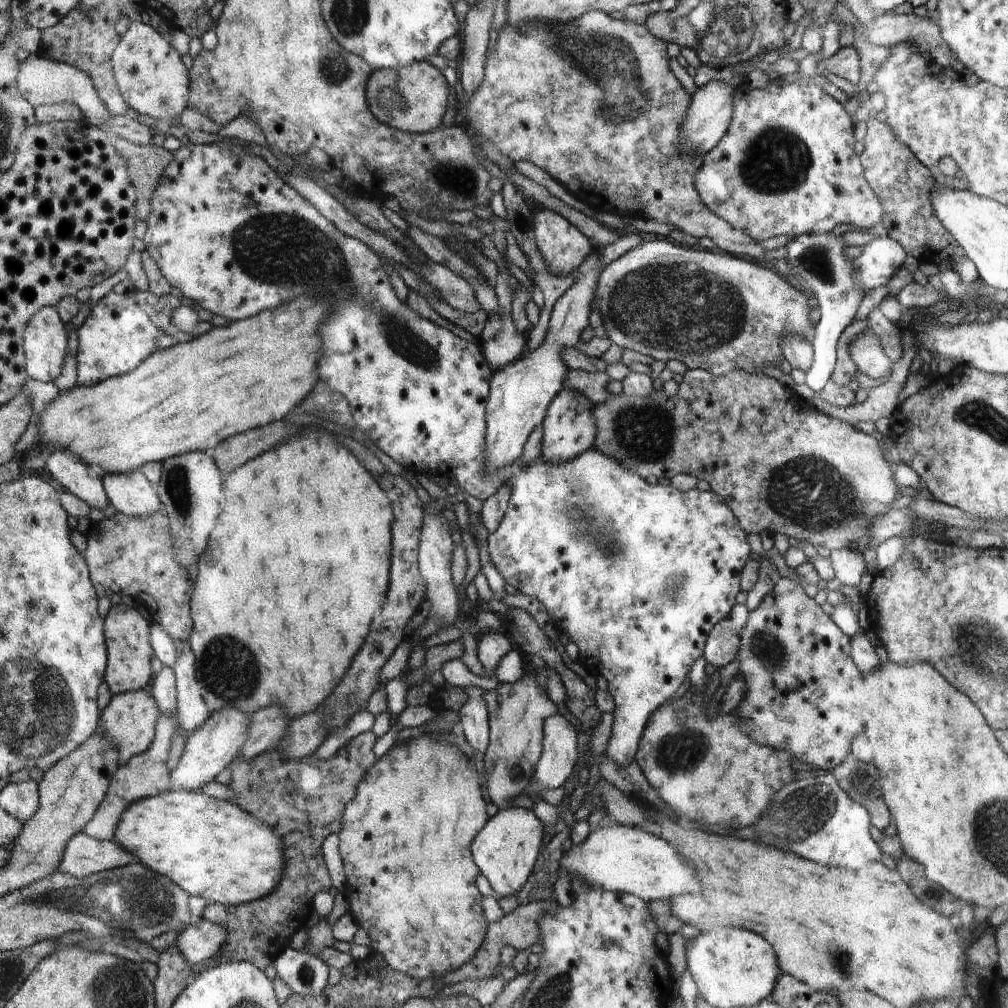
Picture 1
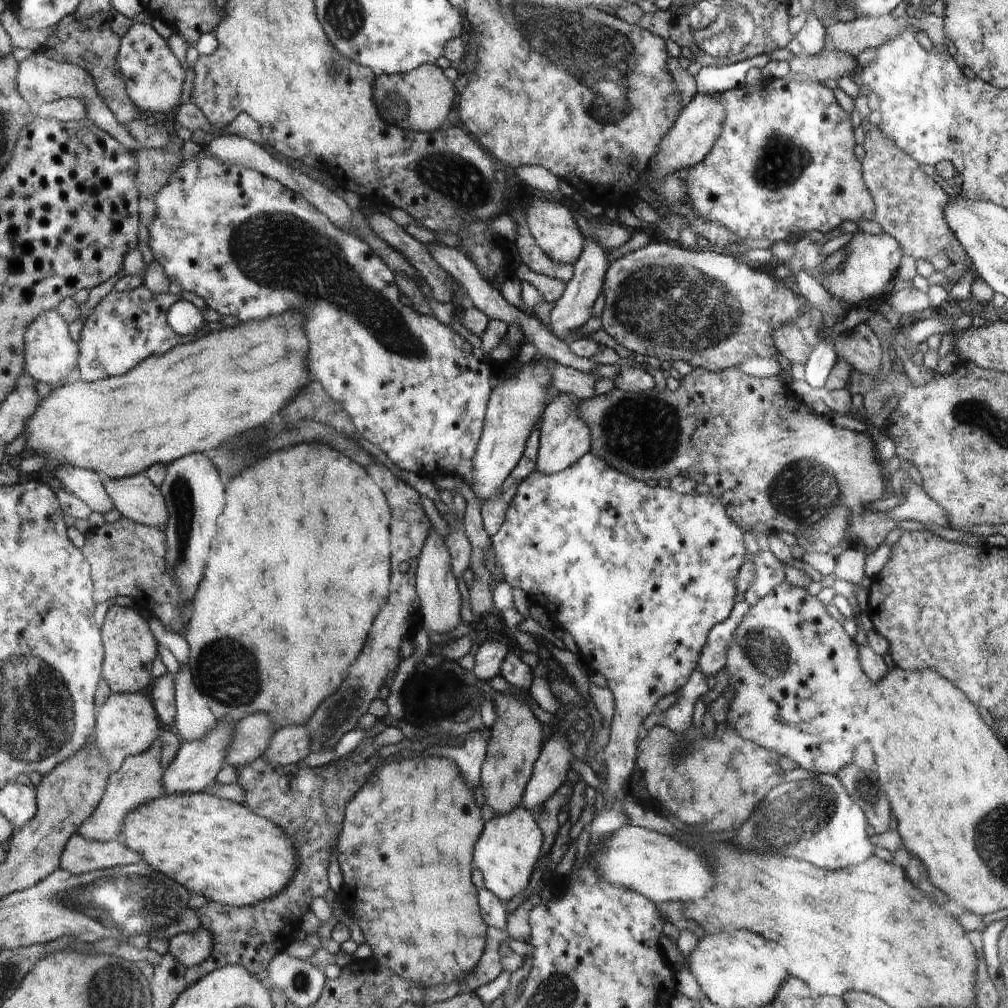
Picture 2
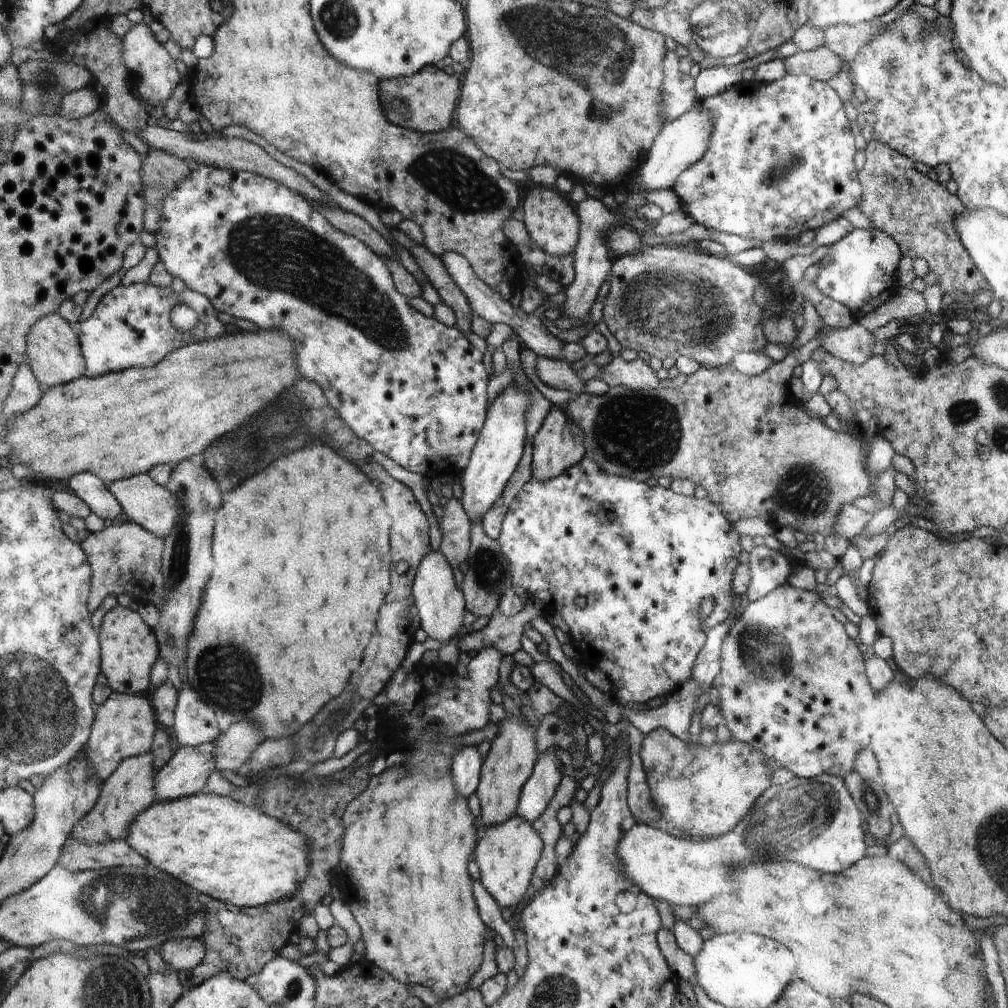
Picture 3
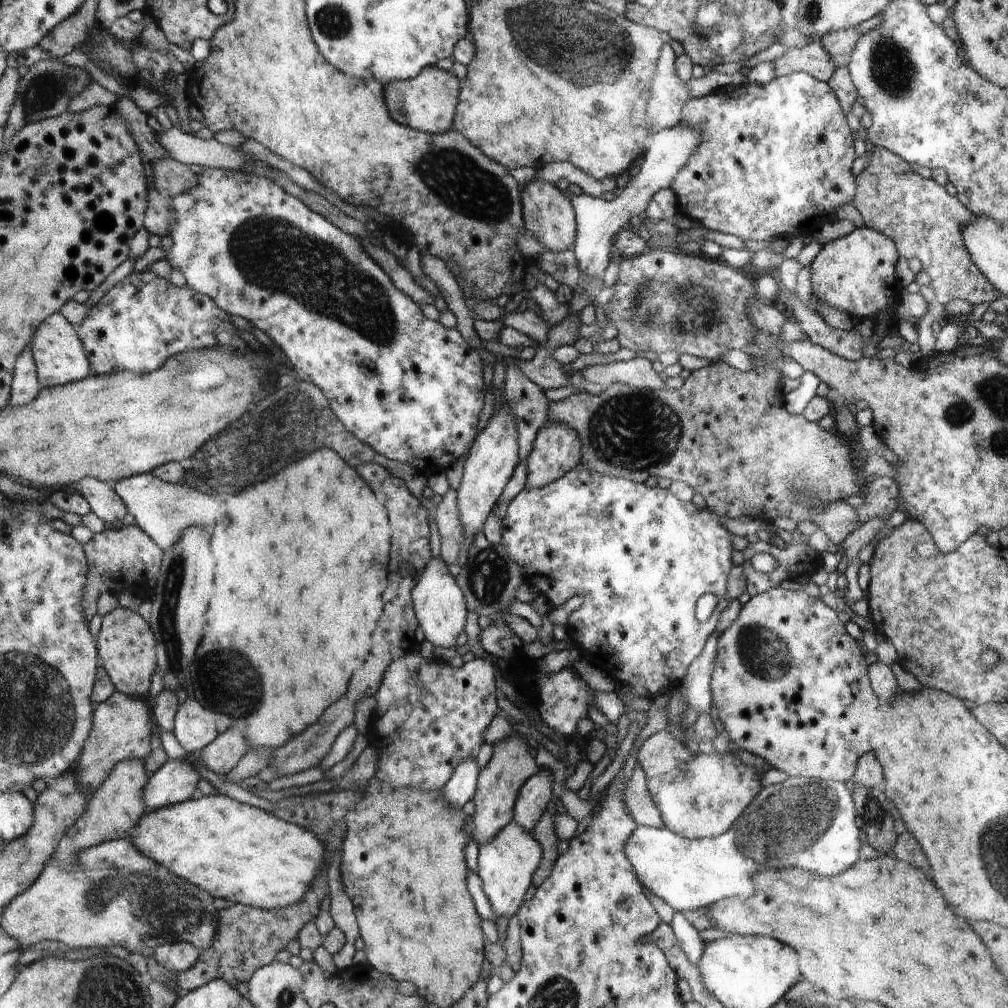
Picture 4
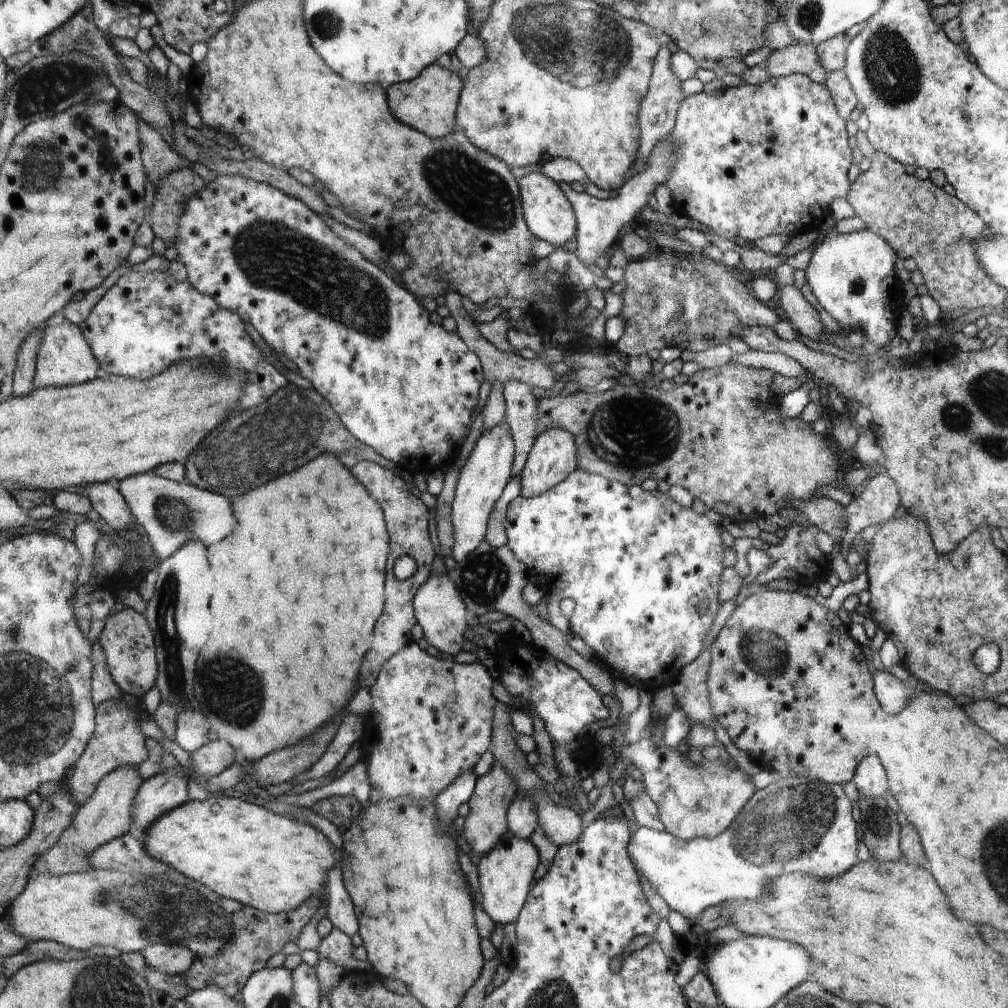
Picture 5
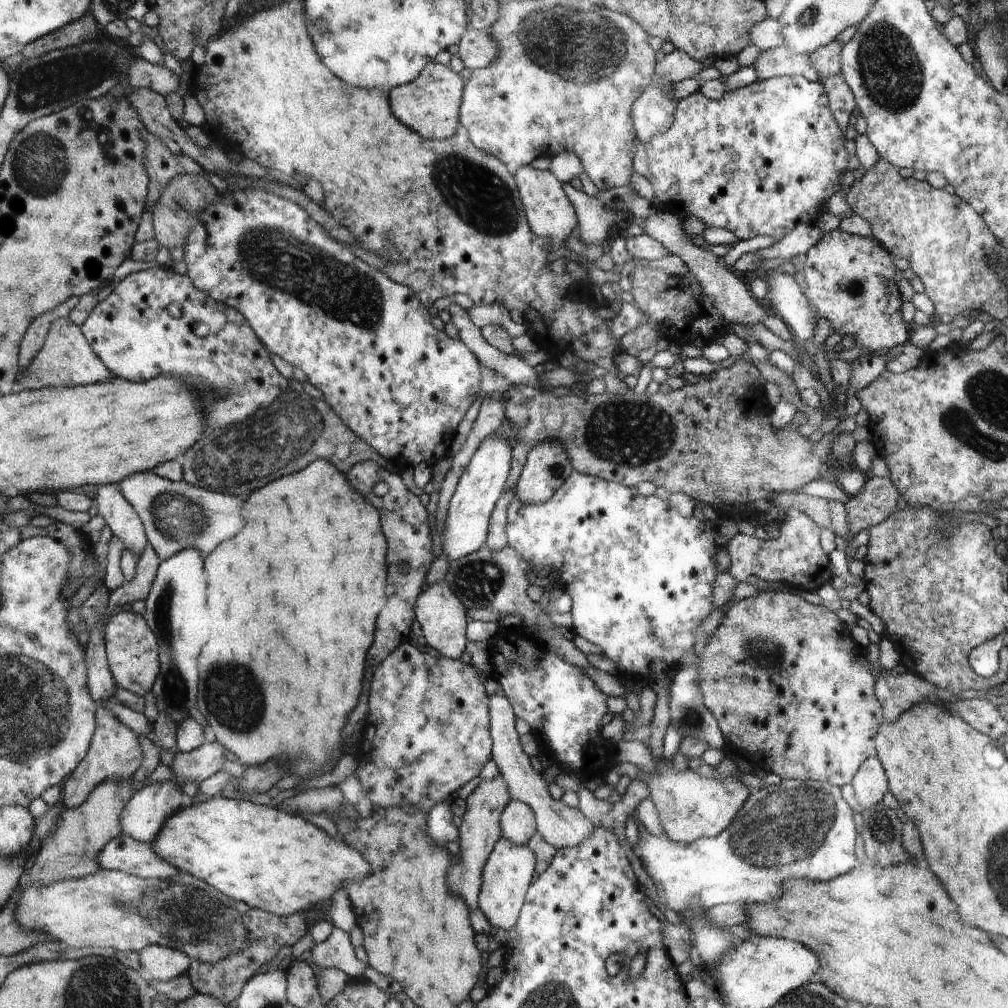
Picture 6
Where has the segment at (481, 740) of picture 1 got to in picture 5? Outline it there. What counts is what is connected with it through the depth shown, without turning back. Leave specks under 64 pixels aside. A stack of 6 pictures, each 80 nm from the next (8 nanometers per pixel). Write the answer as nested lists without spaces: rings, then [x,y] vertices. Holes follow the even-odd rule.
[[[474,770],[461,772],[461,775],[435,798],[439,823],[443,827],[452,827],[460,804],[466,804],[474,792],[476,778]]]

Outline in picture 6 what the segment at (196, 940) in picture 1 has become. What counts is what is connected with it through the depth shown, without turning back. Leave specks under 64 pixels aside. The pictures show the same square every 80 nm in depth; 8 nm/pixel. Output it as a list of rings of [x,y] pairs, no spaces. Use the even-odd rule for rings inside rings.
[[[150,945],[140,954],[142,971],[152,981],[169,981],[184,976],[193,965],[189,954],[164,945]]]

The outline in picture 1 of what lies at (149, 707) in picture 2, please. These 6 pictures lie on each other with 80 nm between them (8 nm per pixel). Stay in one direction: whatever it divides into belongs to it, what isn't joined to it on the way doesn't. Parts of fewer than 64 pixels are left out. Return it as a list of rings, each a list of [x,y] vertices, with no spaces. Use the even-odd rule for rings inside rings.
[[[150,689],[114,695],[110,706],[103,712],[101,731],[119,746],[121,766],[127,765],[136,755],[143,755],[148,752],[155,743],[157,726],[163,714],[157,698]]]

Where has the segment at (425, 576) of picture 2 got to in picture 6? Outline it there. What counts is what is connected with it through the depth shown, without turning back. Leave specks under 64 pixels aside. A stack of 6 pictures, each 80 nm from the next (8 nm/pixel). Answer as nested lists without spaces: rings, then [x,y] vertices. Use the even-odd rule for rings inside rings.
[[[445,579],[429,584],[426,590],[422,591],[417,598],[416,610],[427,646],[436,648],[444,657],[458,658],[468,644],[466,638],[468,620],[466,620],[464,602],[453,592]]]

